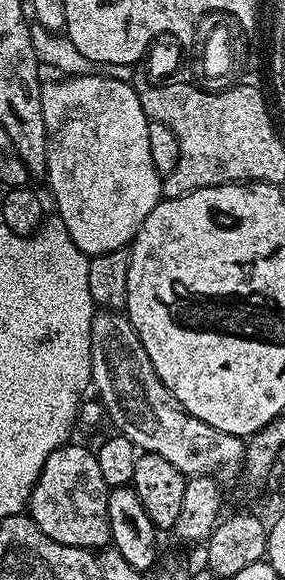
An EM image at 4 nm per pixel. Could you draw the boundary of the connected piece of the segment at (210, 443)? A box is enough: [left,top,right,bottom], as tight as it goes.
[90,308,246,475]

